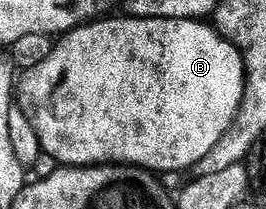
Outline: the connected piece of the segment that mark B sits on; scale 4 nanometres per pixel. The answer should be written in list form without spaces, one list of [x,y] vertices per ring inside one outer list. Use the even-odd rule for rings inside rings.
[[[117,17],[118,19],[98,19],[95,23],[83,22],[72,31],[65,32],[53,44],[50,55],[40,65],[29,68],[26,75],[21,76],[20,90],[16,99],[23,111],[32,121],[36,133],[40,137],[40,145],[46,143],[46,121],[54,121],[64,127],[74,129],[98,129],[100,133],[106,131],[110,135],[110,141],[118,141],[120,147],[124,147],[124,157],[110,157],[110,165],[133,165],[144,167],[147,171],[163,173],[162,171],[182,171],[185,167],[193,168],[198,159],[204,157],[208,149],[220,140],[221,135],[234,122],[234,116],[241,105],[242,94],[245,87],[245,65],[242,63],[241,53],[229,43],[209,22],[197,19],[161,19],[160,17],[148,17],[147,19],[133,19]]]

